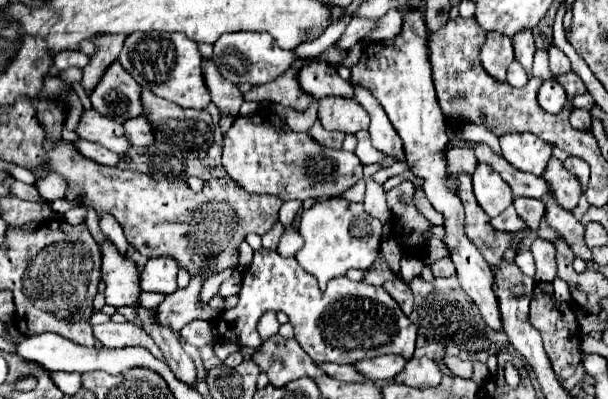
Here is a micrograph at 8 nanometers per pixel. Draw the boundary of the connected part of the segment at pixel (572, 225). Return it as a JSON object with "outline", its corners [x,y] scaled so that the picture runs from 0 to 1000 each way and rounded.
{"outline":[[[898,486],[898,561],[908,566],[921,596],[928,596],[928,607],[944,627],[944,637],[957,652],[974,652],[974,627],[964,617],[961,607],[961,566],[944,546],[941,531],[928,526],[921,511],[914,511],[914,501],[908,501],[908,486]]]}

